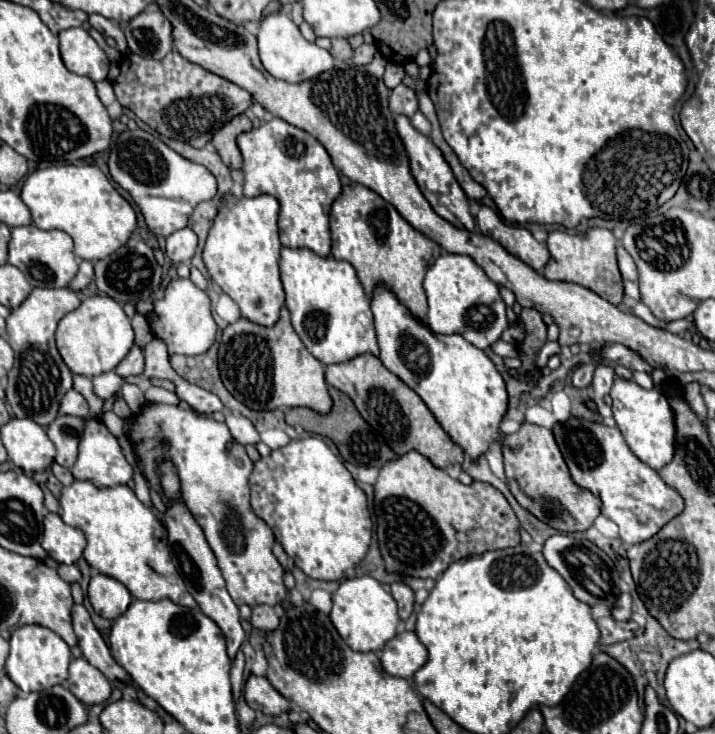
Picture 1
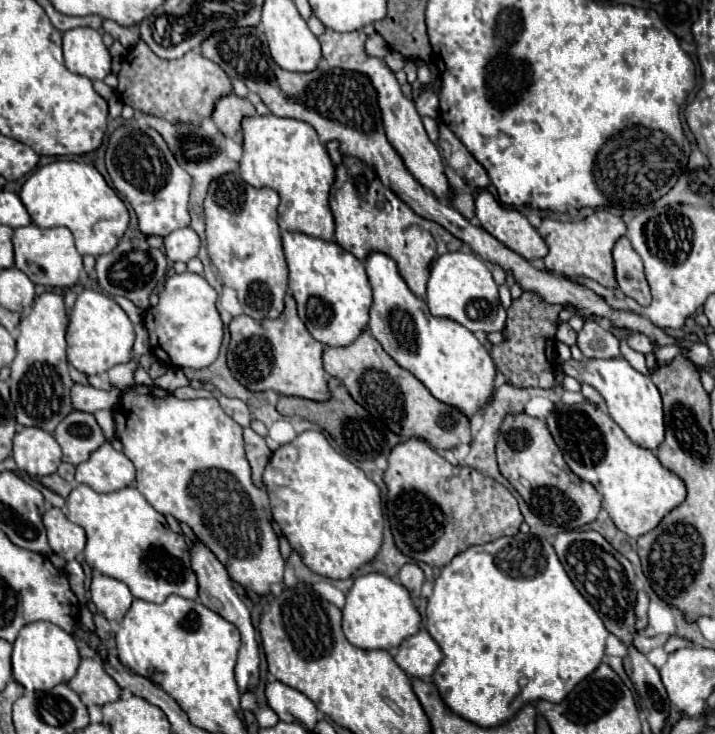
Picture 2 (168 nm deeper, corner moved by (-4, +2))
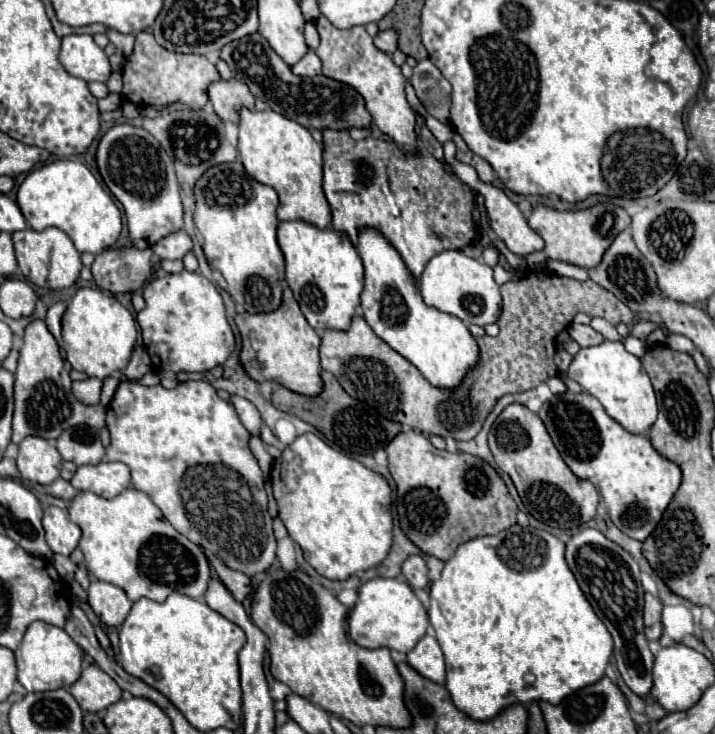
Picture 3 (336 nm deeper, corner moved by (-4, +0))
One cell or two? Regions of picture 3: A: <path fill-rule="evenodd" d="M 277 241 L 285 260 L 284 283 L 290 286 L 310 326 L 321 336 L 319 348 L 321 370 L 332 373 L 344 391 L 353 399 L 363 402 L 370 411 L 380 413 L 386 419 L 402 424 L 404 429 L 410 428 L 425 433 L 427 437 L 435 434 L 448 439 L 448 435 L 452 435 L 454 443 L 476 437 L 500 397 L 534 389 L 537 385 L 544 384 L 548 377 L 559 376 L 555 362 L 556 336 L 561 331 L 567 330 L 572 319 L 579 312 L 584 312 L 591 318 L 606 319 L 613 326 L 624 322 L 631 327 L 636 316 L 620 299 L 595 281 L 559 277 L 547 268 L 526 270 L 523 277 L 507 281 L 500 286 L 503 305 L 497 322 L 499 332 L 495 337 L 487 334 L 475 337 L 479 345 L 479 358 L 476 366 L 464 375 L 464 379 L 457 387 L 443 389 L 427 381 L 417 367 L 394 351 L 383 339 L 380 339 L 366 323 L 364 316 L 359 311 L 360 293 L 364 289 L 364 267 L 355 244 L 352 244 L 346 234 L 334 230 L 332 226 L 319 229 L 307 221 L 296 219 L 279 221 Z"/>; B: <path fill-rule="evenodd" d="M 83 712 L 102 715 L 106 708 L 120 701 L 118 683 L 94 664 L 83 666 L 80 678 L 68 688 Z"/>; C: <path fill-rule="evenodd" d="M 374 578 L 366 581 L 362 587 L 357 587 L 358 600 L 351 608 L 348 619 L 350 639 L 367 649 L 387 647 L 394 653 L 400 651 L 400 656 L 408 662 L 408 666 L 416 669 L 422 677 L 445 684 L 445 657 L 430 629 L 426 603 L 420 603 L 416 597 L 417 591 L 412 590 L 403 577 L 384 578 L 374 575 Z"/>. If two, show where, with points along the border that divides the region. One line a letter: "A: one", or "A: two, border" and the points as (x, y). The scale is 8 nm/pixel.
A: two, border (358, 309), (351, 317), (350, 324), (346, 330), (325, 329), (321, 334)
B: one
C: two, border (430, 631), (416, 644), (403, 656)

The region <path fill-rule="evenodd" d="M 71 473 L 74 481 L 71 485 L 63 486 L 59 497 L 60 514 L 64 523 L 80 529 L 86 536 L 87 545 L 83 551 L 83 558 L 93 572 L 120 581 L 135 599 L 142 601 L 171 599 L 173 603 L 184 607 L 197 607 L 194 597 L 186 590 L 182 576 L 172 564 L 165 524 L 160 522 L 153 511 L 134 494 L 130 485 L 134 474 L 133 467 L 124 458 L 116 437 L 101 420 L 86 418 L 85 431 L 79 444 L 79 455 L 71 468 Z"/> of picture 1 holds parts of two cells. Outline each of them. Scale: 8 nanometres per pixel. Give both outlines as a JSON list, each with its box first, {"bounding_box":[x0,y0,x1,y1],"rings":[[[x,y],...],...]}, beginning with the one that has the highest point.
[{"bounding_box":[71,417,134,489],"rings":[[[88,417],[86,418],[83,438],[79,444],[79,455],[71,468],[71,473],[74,480],[90,481],[95,487],[102,489],[132,483],[134,470],[124,458],[122,448],[116,437],[110,433],[103,422]]]},{"bounding_box":[59,480,197,607],"rings":[[[74,480],[71,485],[63,486],[59,502],[62,521],[80,529],[86,536],[83,558],[94,573],[120,581],[138,600],[171,599],[184,607],[197,607],[182,576],[172,564],[165,524],[139,501],[132,485],[99,489],[90,481]]]}]

